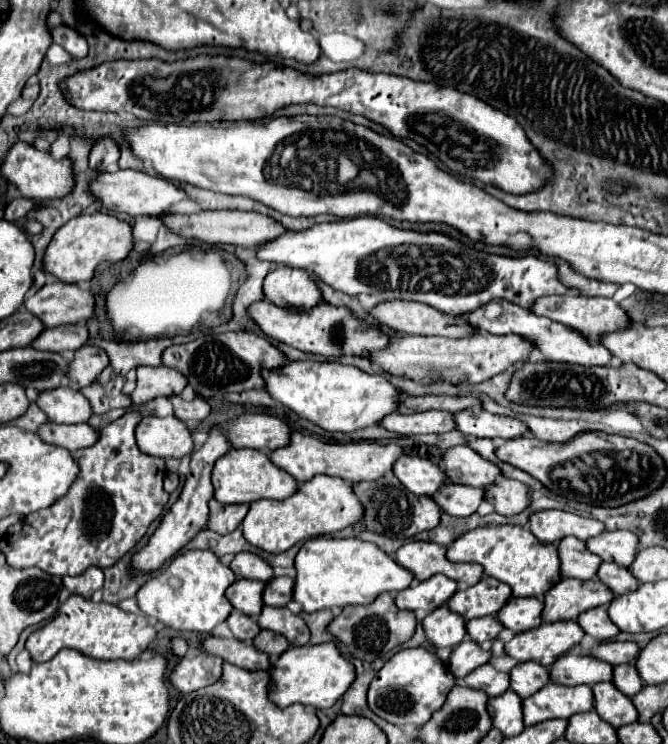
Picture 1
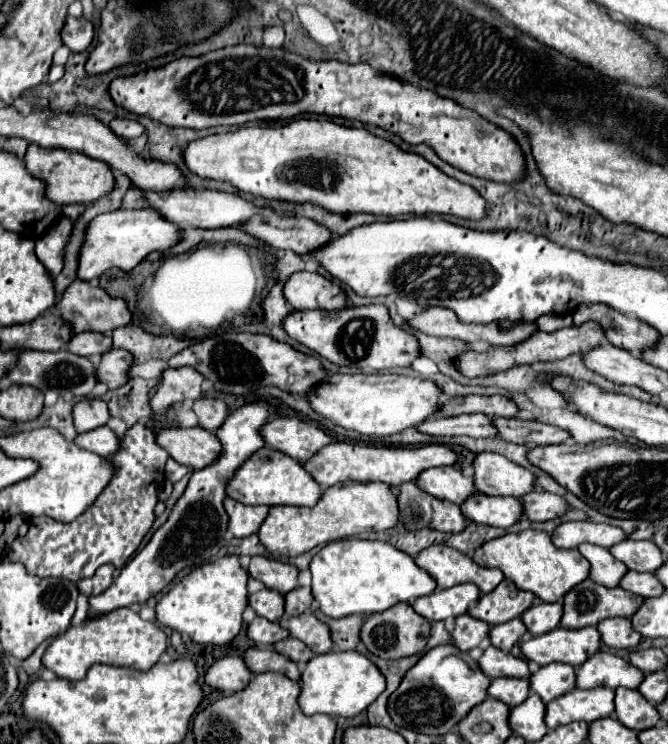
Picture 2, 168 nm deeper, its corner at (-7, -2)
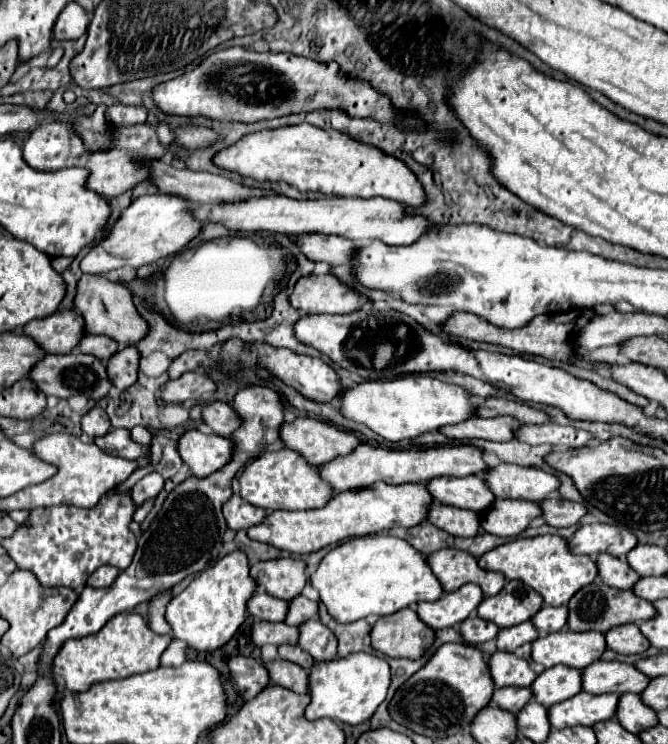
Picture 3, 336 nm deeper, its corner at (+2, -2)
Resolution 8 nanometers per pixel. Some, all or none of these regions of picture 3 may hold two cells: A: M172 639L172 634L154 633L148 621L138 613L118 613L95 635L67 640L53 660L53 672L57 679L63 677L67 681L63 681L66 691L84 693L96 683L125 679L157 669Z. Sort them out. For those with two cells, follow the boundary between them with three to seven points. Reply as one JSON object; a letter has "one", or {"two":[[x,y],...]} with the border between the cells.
{"A":"one"}

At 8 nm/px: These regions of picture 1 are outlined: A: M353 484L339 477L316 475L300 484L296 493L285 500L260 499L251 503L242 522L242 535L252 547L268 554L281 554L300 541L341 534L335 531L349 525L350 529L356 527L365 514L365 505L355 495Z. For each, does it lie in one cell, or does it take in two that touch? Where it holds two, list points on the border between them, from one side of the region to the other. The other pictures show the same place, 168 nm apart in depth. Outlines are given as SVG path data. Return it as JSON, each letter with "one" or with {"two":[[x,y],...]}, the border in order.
{"A":"one"}

